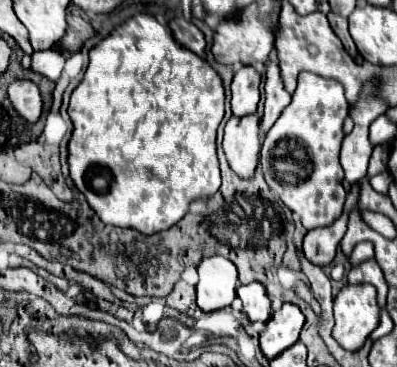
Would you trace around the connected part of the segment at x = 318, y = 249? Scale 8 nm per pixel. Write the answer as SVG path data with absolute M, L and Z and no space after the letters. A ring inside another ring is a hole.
M358 183L353 184L348 192L344 206L343 214L334 220L330 226L322 226L322 228L312 228L306 232L302 248L304 248L304 256L316 264L316 266L326 266L334 260L336 256L336 248L346 232L346 222L348 222L348 214L356 205L359 194Z

